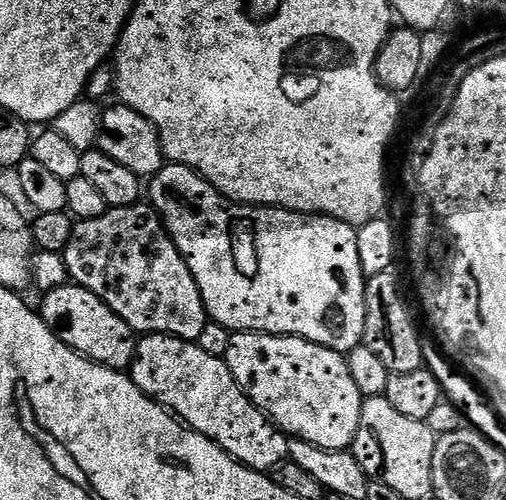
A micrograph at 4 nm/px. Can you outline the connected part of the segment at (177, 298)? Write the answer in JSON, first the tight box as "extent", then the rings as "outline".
{"extent":[64,203,207,341],"outline":[[[136,203],[129,207],[110,208],[98,218],[80,220],[73,228],[71,241],[64,251],[65,268],[76,286],[87,289],[99,297],[112,311],[119,313],[135,333],[145,335],[174,335],[176,339],[195,341],[203,333],[207,322],[203,297],[187,261],[173,244],[164,223],[156,211],[147,203]]]}

